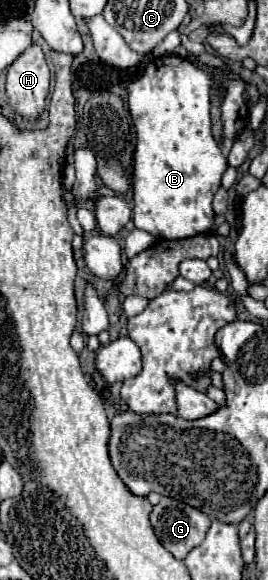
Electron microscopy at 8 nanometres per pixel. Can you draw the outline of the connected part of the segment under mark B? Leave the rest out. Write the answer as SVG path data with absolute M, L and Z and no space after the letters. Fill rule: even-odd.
M178 55L148 63L144 73L126 85L126 105L136 127L134 211L138 229L162 239L186 239L212 229L212 199L228 167L226 159L232 143L248 123L248 107L242 99L244 85L238 75L220 73L212 77L190 63L190 59ZM214 81L224 81L226 85L222 145L214 141L210 131L210 87Z

